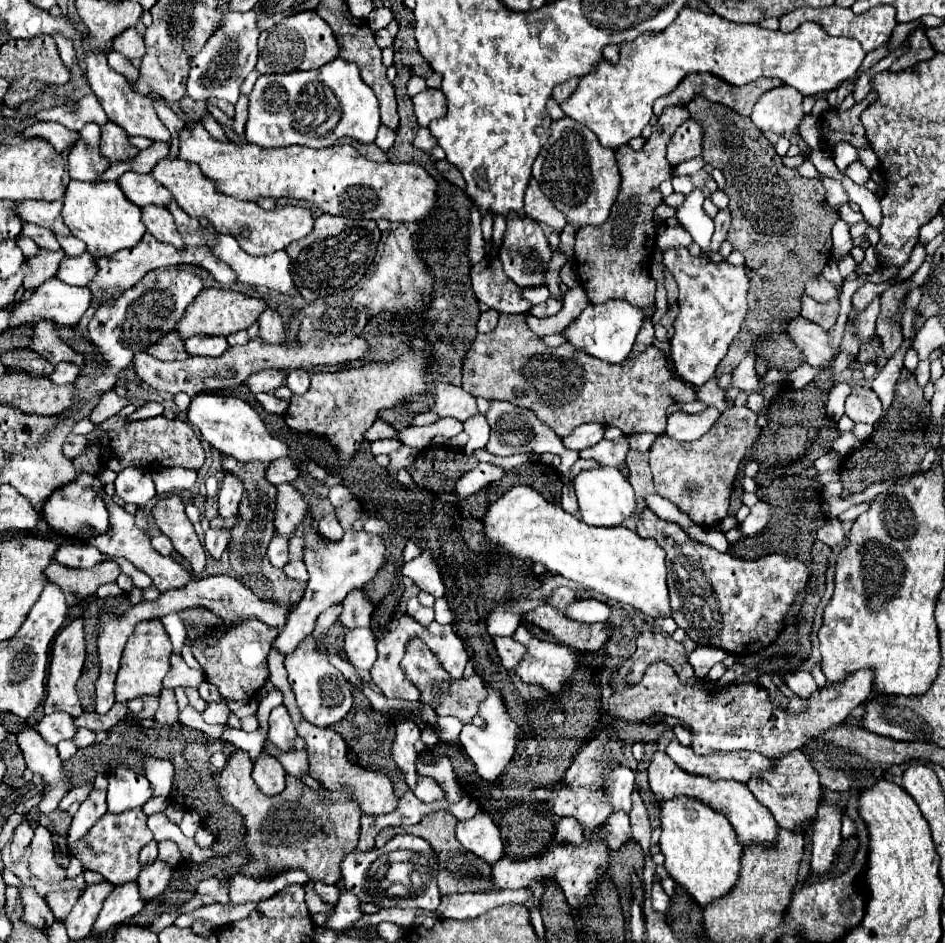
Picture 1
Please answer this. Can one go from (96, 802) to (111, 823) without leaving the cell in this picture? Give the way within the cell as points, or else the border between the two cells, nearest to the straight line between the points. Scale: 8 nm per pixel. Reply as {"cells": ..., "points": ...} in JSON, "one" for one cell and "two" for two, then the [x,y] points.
{"cells":"two","points":[[77,844],[80,840],[83,840],[83,837],[88,835],[94,824],[97,824],[98,820],[101,820],[102,816],[105,816],[108,812]]}

